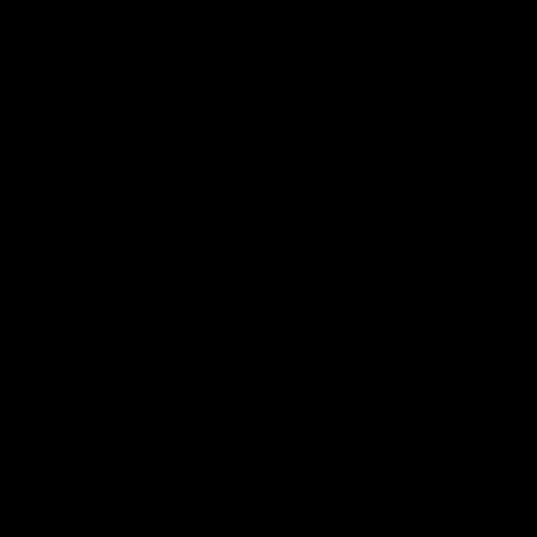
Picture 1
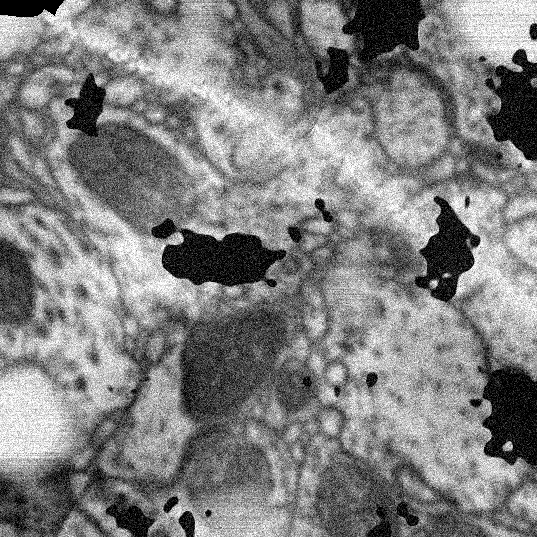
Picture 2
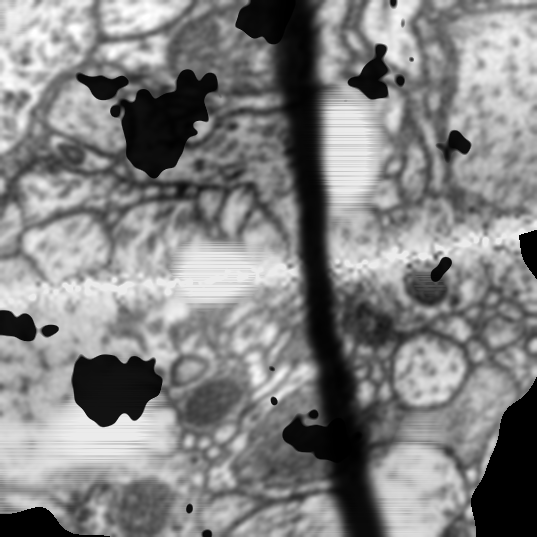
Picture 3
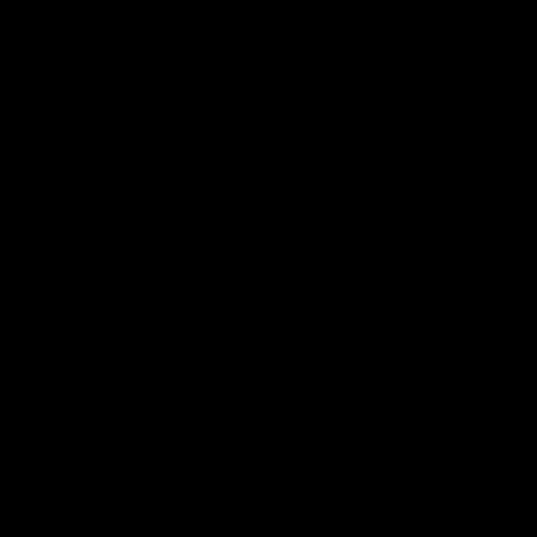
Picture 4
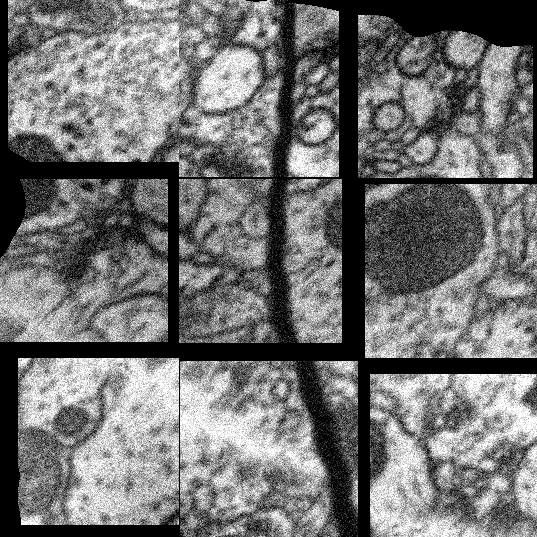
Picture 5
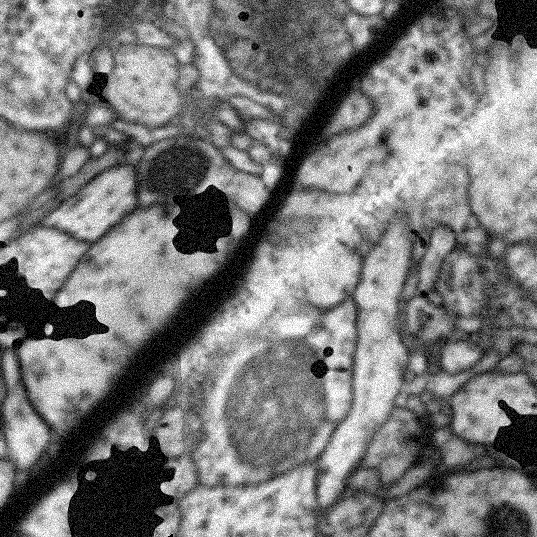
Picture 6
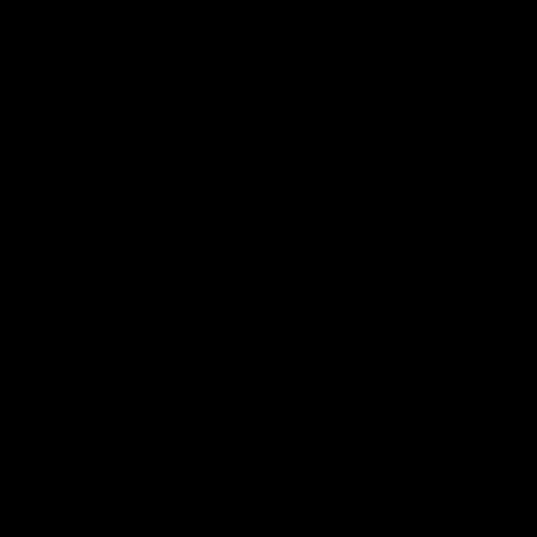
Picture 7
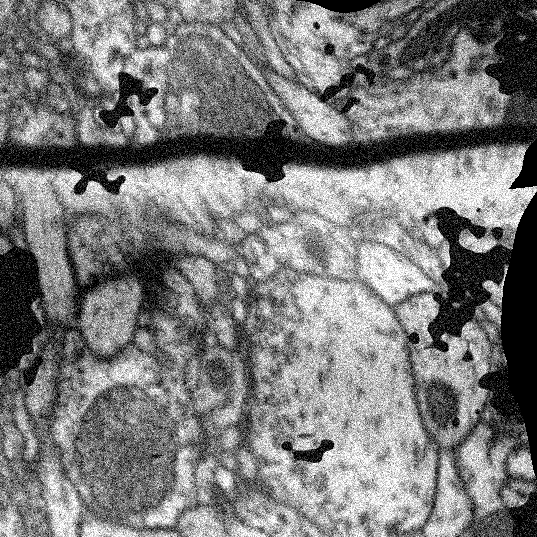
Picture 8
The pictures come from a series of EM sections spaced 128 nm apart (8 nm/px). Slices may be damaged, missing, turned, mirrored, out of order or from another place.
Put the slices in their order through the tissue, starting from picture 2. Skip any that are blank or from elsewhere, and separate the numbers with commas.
2, 5, 3, 8, 6

